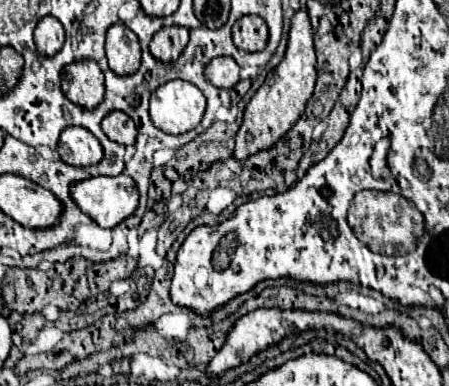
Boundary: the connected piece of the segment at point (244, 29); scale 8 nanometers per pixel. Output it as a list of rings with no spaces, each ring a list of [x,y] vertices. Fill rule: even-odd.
[[[243,16],[233,24],[233,42],[245,52],[261,52],[267,40],[269,28],[261,16]]]

